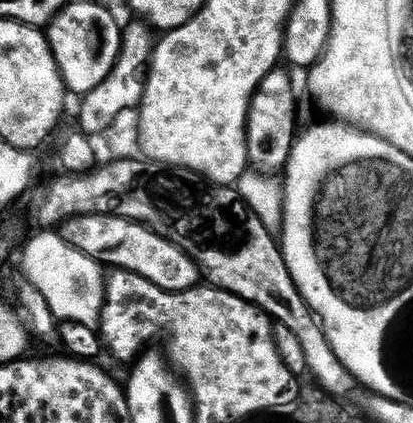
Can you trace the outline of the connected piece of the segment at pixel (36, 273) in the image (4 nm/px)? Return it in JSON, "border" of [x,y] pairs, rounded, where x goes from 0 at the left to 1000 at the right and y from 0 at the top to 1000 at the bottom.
{"border":[[[138,551],[90,556],[65,574],[56,591],[68,667],[104,697],[136,752],[232,775],[245,761],[245,735],[254,728],[259,650],[247,624],[155,574]]]}

